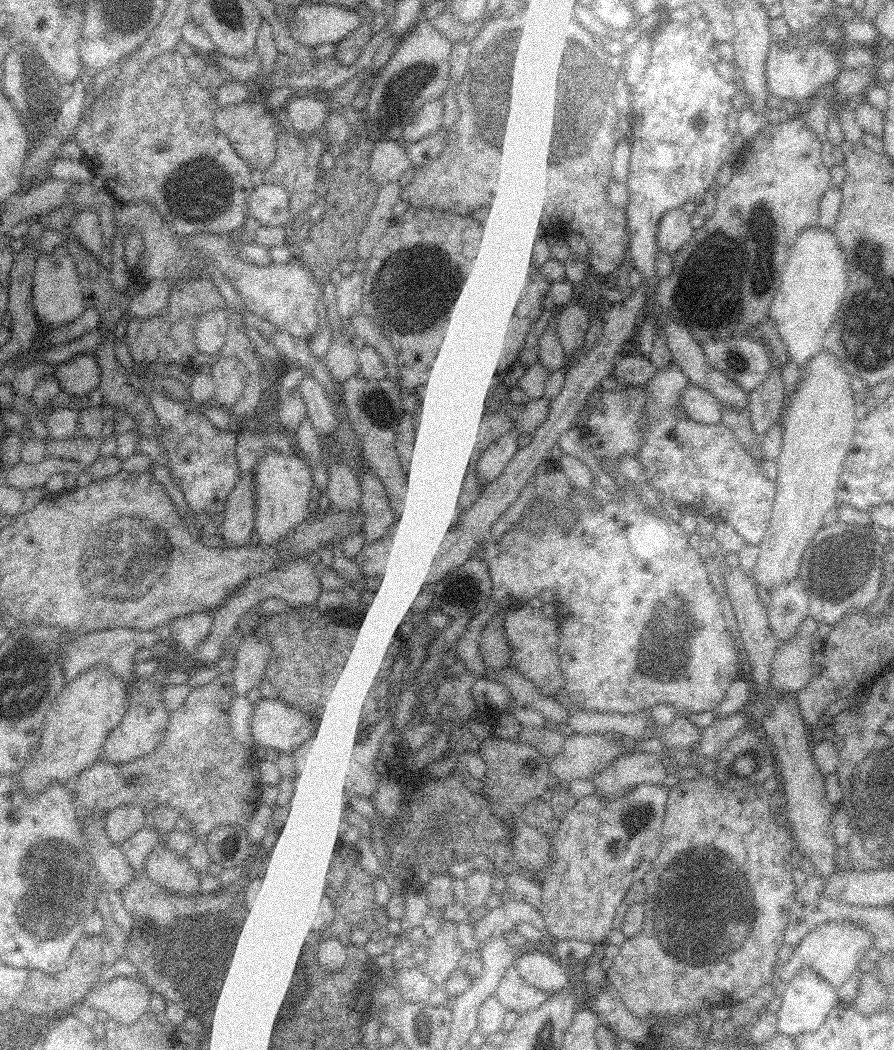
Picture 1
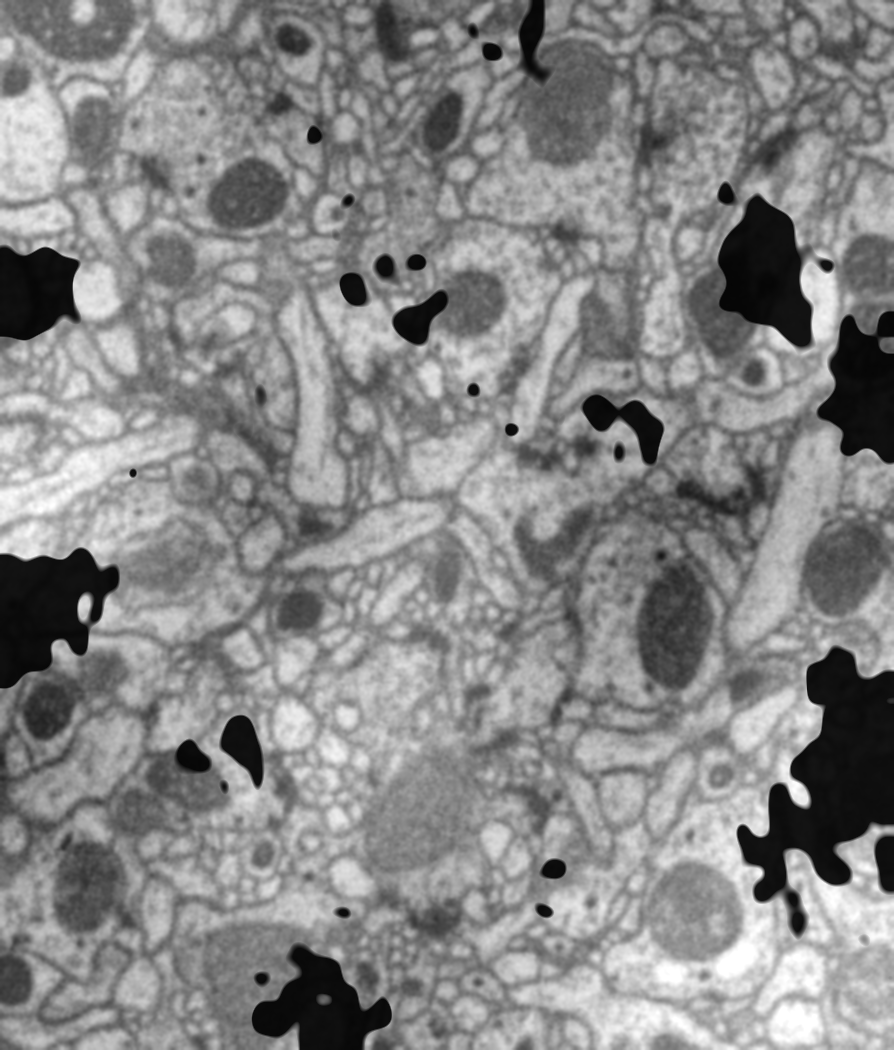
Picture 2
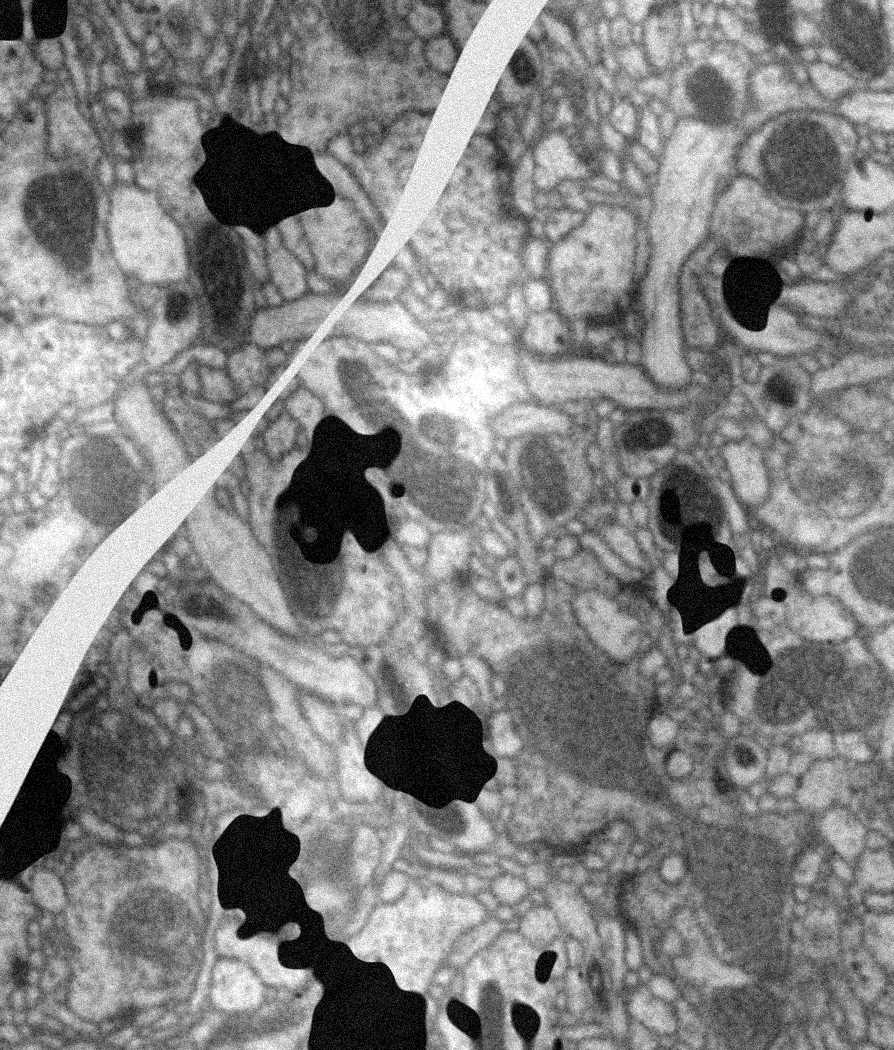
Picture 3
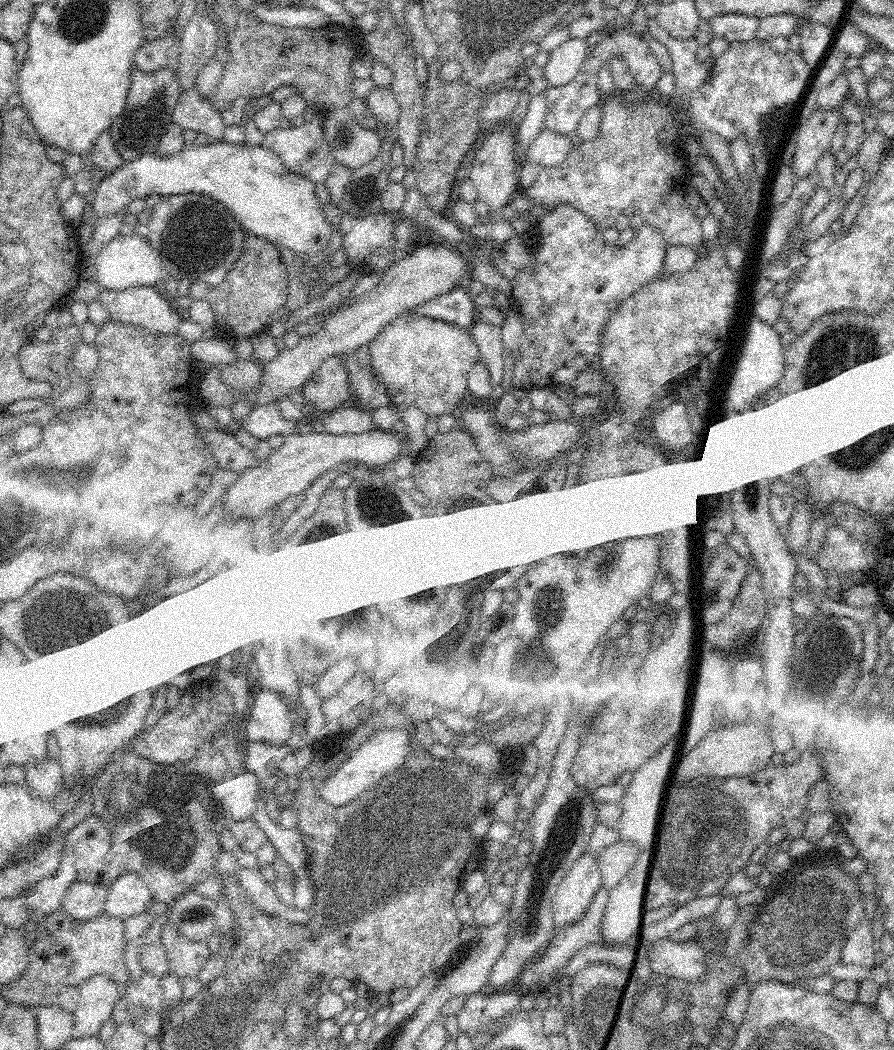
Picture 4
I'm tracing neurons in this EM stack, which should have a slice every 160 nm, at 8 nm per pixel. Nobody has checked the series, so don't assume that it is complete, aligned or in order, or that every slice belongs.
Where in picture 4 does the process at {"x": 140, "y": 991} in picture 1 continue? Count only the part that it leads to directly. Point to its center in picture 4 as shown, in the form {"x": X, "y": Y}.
{"x": 55, "y": 1028}

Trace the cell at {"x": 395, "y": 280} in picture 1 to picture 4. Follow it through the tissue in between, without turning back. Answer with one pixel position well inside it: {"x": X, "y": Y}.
{"x": 566, "y": 296}

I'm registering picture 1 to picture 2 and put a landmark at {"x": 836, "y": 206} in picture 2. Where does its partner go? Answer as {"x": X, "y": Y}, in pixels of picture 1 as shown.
{"x": 831, "y": 198}

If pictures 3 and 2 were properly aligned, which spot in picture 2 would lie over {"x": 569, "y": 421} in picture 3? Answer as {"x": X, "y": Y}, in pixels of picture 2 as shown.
{"x": 415, "y": 501}

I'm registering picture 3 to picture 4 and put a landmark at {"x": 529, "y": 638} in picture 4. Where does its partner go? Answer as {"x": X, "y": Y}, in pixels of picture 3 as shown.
{"x": 454, "y": 473}

